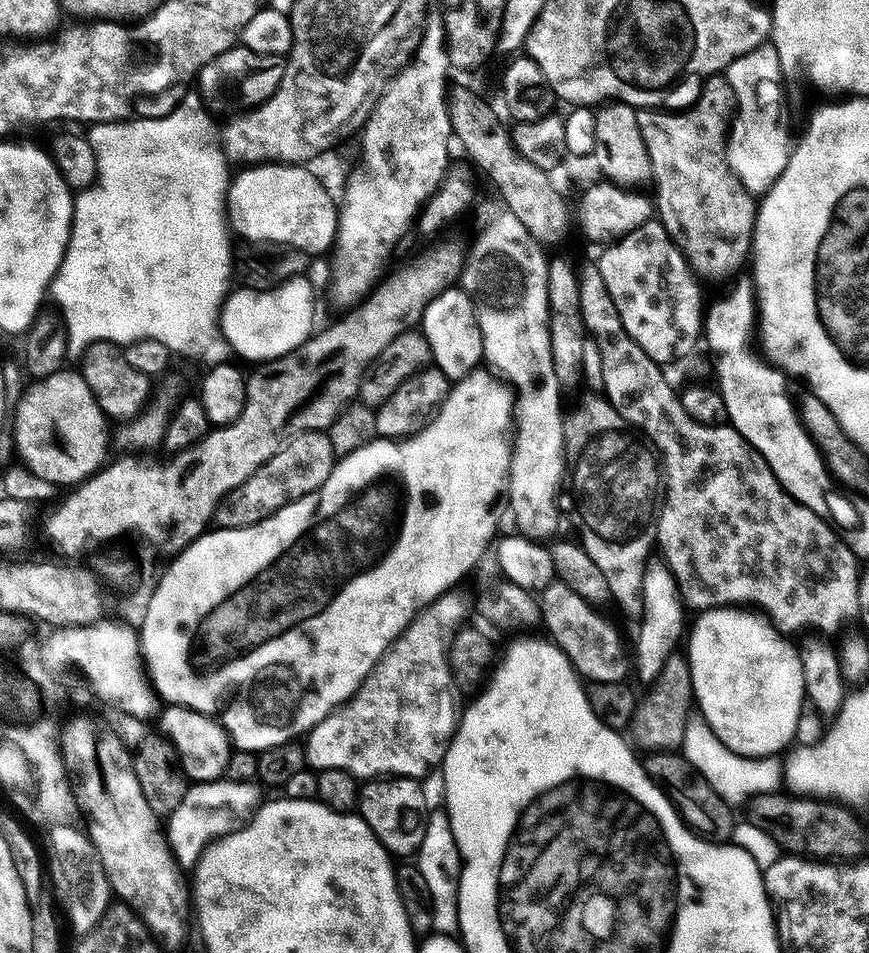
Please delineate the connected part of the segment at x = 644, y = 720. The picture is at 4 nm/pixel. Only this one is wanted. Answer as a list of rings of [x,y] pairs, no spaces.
[[[677,650],[670,658],[666,658],[666,666],[662,666],[662,674],[649,692],[652,693],[646,700],[641,699],[637,703],[636,713],[632,719],[630,732],[631,735],[636,735],[635,743],[640,743],[644,750],[679,749],[686,734],[686,722],[694,708],[690,666],[683,651]]]

